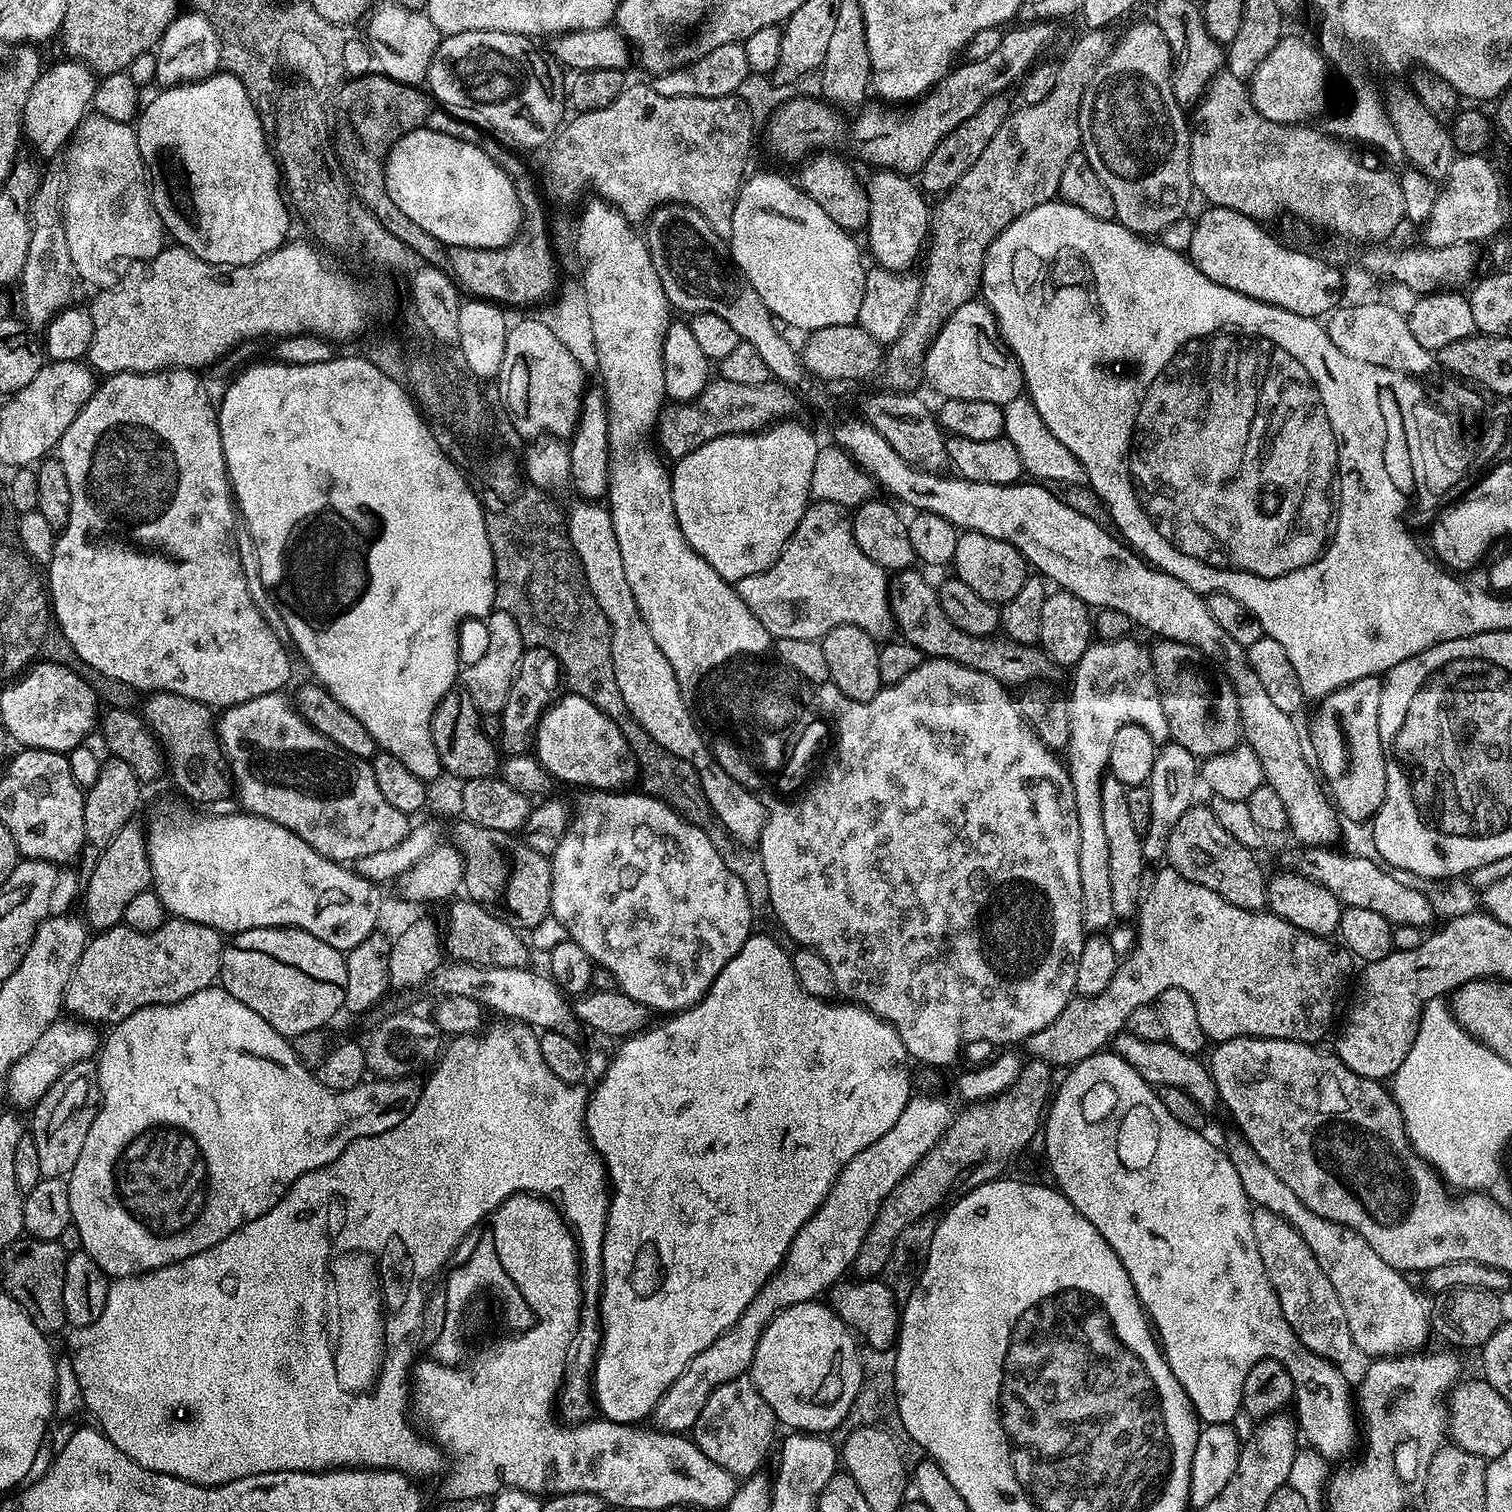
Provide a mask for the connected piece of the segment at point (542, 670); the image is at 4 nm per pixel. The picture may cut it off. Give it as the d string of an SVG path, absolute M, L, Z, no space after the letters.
M525 647L524 653L520 656L520 663L516 665L516 676L512 679L504 709L498 713L498 744L505 753L524 754L529 751L540 715L557 699L561 691L559 688L562 688L562 673L560 663L554 658L554 654L550 654L550 650L545 648Z

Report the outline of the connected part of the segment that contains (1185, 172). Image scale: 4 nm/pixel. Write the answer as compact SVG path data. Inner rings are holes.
M1151 19L1140 20L1137 24L1132 24L1124 32L1124 37L1120 40L1120 45L1113 47L1108 55L1104 57L1099 69L1098 79L1090 92L1090 99L1086 106L1080 110L1080 134L1082 137L1082 151L1084 156L1094 166L1094 171L1098 173L1098 178L1110 190L1110 195L1114 198L1114 210L1116 211L1116 220L1122 226L1126 226L1130 231L1138 233L1145 238L1155 237L1157 234L1166 230L1174 222L1185 219L1188 203L1194 197L1192 186L1192 171L1190 170L1190 142L1192 134L1190 131L1189 117L1184 117L1185 109L1176 101L1176 95L1172 89L1172 55L1170 46L1166 42L1166 34Z

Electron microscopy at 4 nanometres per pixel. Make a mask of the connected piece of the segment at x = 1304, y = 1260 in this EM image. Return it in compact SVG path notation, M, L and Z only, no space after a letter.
M1265 1208L1253 1211L1252 1225L1258 1254L1262 1254L1262 1266L1278 1294L1282 1314L1286 1322L1290 1322L1300 1344L1323 1360L1341 1362L1346 1359L1354 1352L1350 1326L1346 1326L1346 1313L1342 1310L1342 1302L1338 1302L1334 1286L1330 1286L1330 1278L1326 1278L1322 1266L1318 1266L1310 1246L1302 1242L1302 1234L1298 1234L1290 1222Z

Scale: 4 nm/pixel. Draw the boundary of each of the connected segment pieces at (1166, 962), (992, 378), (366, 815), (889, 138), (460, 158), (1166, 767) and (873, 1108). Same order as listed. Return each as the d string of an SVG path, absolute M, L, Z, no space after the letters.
M1170 866L1160 869L1153 880L1151 877L1138 909L1137 945L1117 963L1110 986L1106 986L1102 994L1073 998L1050 1026L1028 1037L1027 1055L1053 1066L1074 1066L1107 1049L1127 1029L1130 1014L1134 1014L1138 1006L1155 1005L1162 990L1171 988L1186 990L1186 994L1194 998L1198 1022L1202 1022L1202 1030L1209 1041L1261 1036L1263 1040L1297 1040L1311 1045L1320 1042L1316 1040L1327 1034L1336 1016L1336 1003L1348 976L1349 957L1345 949L1331 939L1306 934L1306 930L1295 928L1271 910L1242 910L1214 894L1214 890L1206 890L1206 886L1182 878L1182 874Z
M974 298L954 314L938 330L932 344L924 353L923 379L940 395L949 400L973 400L1008 404L1024 392L1024 375L1011 352L1004 347L996 319L987 304Z
M271 692L262 698L250 698L250 702L242 702L232 708L223 709L219 713L214 727L220 738L220 746L224 750L224 756L228 759L228 771L232 774L234 796L235 799L240 799L239 807L254 816L261 816L270 822L278 822L278 826L286 826L286 830L298 834L298 838L302 838L302 842L306 842L315 852L322 854L327 860L355 862L364 855L375 854L378 850L387 850L390 846L395 846L406 838L410 829L409 817L405 813L394 810L394 806L390 806L390 802L386 802L386 798L382 798L382 790L378 790L378 778L374 778L371 763L367 760L360 760L356 756L348 756L346 750L334 746L334 742L330 742L330 738L318 734L318 730L314 730L304 721L300 711L296 709L295 703L289 697L287 700L284 694Z
M1033 20L1019 26L1021 28L1013 32L1008 30L1003 33L1001 46L994 54L987 55L984 60L961 63L927 96L905 107L908 108L905 112L891 112L888 106L872 108L869 112L861 111L861 116L856 120L856 136L862 143L868 144L875 167L905 174L919 173L926 158L934 154L934 146L938 146L938 142L942 142L942 138L950 134L958 122L966 122L966 118L982 110L984 104L1003 97L1004 91L1015 80L1023 81L1033 65L1041 59L1039 56L1055 42L1057 25L1046 20Z
M427 126L415 128L413 132L407 132L388 151L388 160L384 163L384 181L386 182L386 190L390 194L390 202L394 202L398 206L398 210L402 210L402 214L406 214L406 218L410 218L410 222L422 226L422 230L426 230L426 234L434 234L434 238L438 238L441 244L445 246L497 248L500 244L508 241L508 236L514 236L516 227L522 224L524 220L524 211L520 205L520 194L516 190L516 180L513 179L507 169L499 164L495 157L485 152L480 144L460 141L456 137L451 137L450 134L435 132Z
M1170 740L1163 745L1155 756L1153 769L1148 779L1146 787L1150 790L1150 810L1151 814L1148 819L1148 827L1145 829L1141 840L1143 842L1143 856L1147 863L1161 863L1168 852L1169 836L1173 832L1174 826L1177 825L1179 818L1185 814L1186 810L1193 807L1195 803L1196 784L1198 788L1199 781L1199 761L1198 758L1189 753L1188 750L1176 741Z
M759 934L749 936L748 941L742 946L742 950L738 950L738 954L734 954L734 958L730 958L730 962L726 962L726 966L722 966L722 974L718 974L718 978L714 978L710 990L693 1008L661 1019L664 1021L657 1028L649 1026L643 1032L636 1033L635 1036L621 1039L619 1041L620 1049L616 1053L614 1051L611 1053L608 1069L604 1071L603 1076L595 1081L596 1089L591 1089L588 1097L588 1109L586 1110L584 1125L588 1131L588 1137L591 1138L593 1146L596 1147L596 1153L604 1159L604 1166L608 1169L608 1183L611 1192L608 1201L606 1234L602 1242L602 1262L599 1265L604 1274L604 1285L598 1290L598 1296L600 1296L598 1315L602 1331L600 1333L600 1351L596 1353L596 1362L592 1366L592 1394L595 1407L600 1407L599 1415L603 1419L612 1420L616 1424L635 1425L637 1422L647 1421L652 1413L656 1411L656 1403L663 1398L668 1387L687 1370L692 1359L698 1354L702 1354L702 1350L706 1350L706 1346L714 1343L727 1328L734 1326L734 1322L738 1322L738 1318L742 1318L742 1314L750 1306L750 1302L754 1302L754 1298L760 1293L765 1282L784 1265L784 1260L790 1250L790 1244L794 1242L798 1230L802 1230L802 1226L806 1226L808 1219L816 1213L817 1208L822 1206L822 1202L830 1194L834 1182L840 1177L841 1170L859 1152L866 1150L866 1146L878 1142L878 1138L882 1138L882 1134L886 1134L894 1127L898 1122L898 1118L902 1118L902 1110L906 1110L908 1101L914 1095L911 1068L913 1065L910 1063L906 1046L902 1042L902 1038L894 1030L894 1026L879 1020L869 1008L864 1008L861 1004L855 1002L832 1004L836 1002L828 998L806 994L806 990L802 990L802 986L798 982L798 974L794 974L789 949L786 950L778 941L771 940L771 935L762 935L764 936L759 936Z

